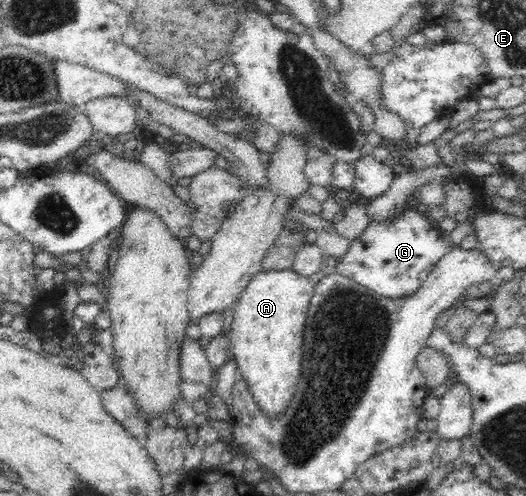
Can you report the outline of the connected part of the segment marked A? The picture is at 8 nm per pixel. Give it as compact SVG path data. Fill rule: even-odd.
M265 269L256 273L256 275L248 282L248 287L242 291L239 299L234 303L231 308L233 311L233 320L231 323L230 341L231 345L229 348L230 356L237 362L237 367L239 371L239 376L241 376L245 382L248 384L248 389L252 394L253 400L259 405L259 408L268 417L278 417L282 415L288 407L290 407L290 399L292 395L296 393L296 387L298 387L298 381L300 381L300 369L302 369L302 347L304 347L304 327L306 325L306 320L308 317L308 310L314 296L315 283L312 282L308 277L304 277L299 273L292 270L278 270L278 269Z

